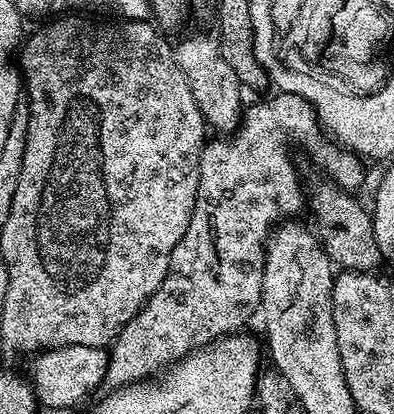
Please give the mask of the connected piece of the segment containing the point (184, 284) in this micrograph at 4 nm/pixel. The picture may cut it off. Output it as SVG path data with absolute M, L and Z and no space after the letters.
M276 94L269 102L260 102L257 106L252 106L243 111L239 126L236 127L231 136L216 136L205 141L204 151L200 153L200 167L198 168L198 196L194 204L194 212L190 216L190 224L186 228L186 232L182 236L182 240L178 240L178 244L174 248L174 252L170 256L170 264L166 276L162 280L162 284L150 296L150 300L146 300L146 304L134 316L134 320L130 320L130 324L126 324L121 330L120 335L116 337L115 342L111 343L108 350L108 371L104 377L104 382L112 388L129 386L133 382L142 382L151 379L153 376L159 375L168 369L169 366L175 364L180 358L185 358L188 354L193 354L195 350L201 350L204 346L208 346L211 342L216 342L219 338L227 338L229 334L237 333L241 329L240 326L253 313L254 315L260 309L260 297L262 296L262 272L264 271L264 247L268 244L268 236L272 233L274 227L285 221L292 220L297 217L296 213L300 209L305 209L306 194L300 191L300 182L296 179L296 170L292 167L292 158L288 155L288 138L292 142L297 142L300 146L312 150L312 154L316 157L316 162L321 166L323 173L331 178L337 186L349 192L356 192L360 185L364 182L364 166L360 155L353 154L351 150L345 150L339 145L333 144L331 141L320 142L320 134L322 135L322 127L318 121L313 103L308 103L300 94Z

